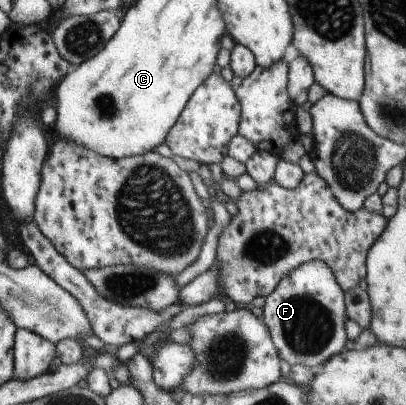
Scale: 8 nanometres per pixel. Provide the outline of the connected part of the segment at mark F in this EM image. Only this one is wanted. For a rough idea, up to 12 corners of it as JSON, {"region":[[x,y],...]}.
{"region":[[312,259],[265,298],[277,357],[322,365],[345,350],[344,292]]}

